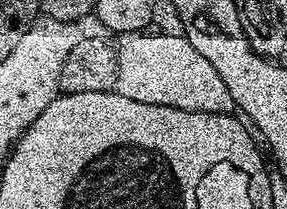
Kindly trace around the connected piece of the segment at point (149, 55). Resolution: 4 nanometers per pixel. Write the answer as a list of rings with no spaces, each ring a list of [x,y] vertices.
[[[177,34],[170,40],[141,39],[145,38],[126,39],[129,41],[117,48],[119,74],[116,92],[135,98],[135,102],[175,106],[179,110],[224,116],[234,111],[235,105],[231,94],[227,94],[227,86],[223,86],[223,78],[215,74],[215,66],[211,66],[184,35]]]

